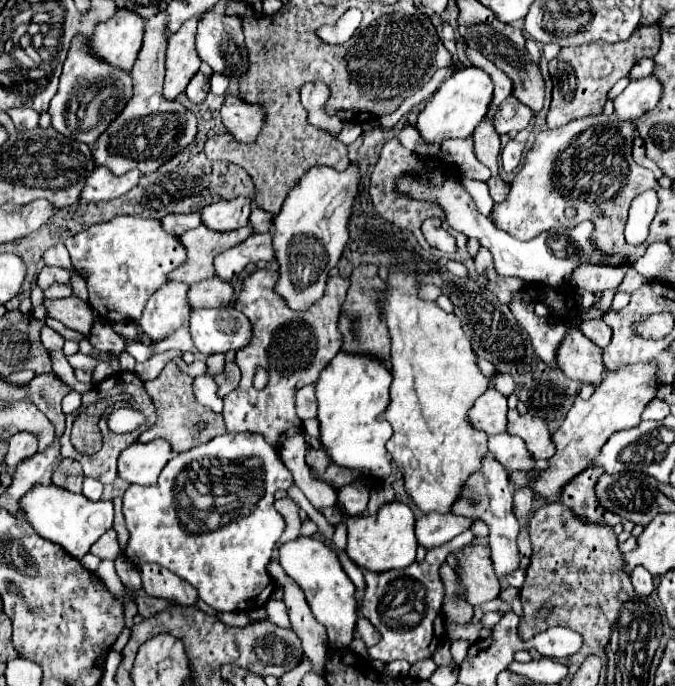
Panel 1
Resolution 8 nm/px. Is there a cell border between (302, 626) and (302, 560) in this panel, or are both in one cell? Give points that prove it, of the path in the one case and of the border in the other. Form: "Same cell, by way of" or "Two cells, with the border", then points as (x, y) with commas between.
Two cells, with the border (278, 561), (287, 573), (287, 576), (290, 576), (303, 590), (315, 620), (326, 628), (328, 648)

